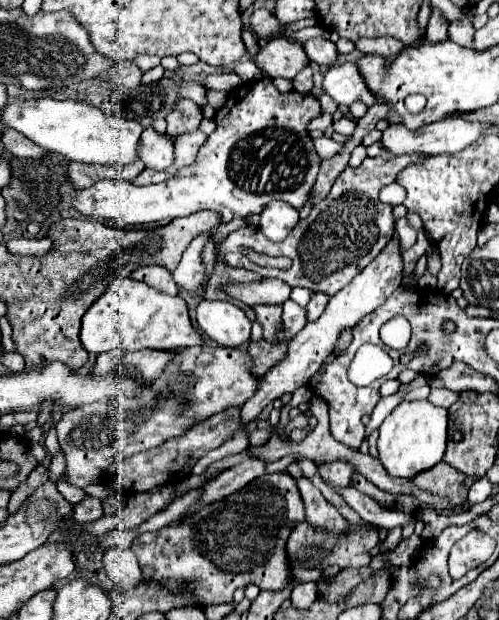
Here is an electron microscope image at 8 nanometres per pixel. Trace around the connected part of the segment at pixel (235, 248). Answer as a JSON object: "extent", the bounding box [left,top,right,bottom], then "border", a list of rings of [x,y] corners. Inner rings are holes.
{"extent":[217,152,421,296],"border":[[[381,152],[375,158],[365,158],[359,168],[345,168],[335,180],[331,192],[325,200],[313,206],[307,218],[301,218],[299,224],[289,232],[289,236],[281,242],[267,240],[259,228],[245,226],[231,234],[227,234],[217,254],[231,268],[245,268],[259,272],[263,278],[279,278],[289,286],[303,286],[311,292],[325,292],[327,296],[335,296],[343,290],[391,240],[395,230],[393,206],[383,204],[379,200],[379,190],[385,184],[395,182],[397,174],[409,164],[421,160],[421,154],[415,156],[389,156],[389,152]],[[243,250],[253,250],[267,256],[287,256],[293,260],[289,270],[277,268],[261,268],[253,264]]]}

